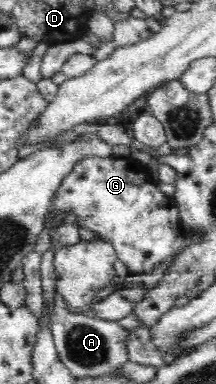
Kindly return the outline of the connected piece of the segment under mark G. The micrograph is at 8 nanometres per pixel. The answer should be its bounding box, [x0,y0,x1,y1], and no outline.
[44,155,186,274]

